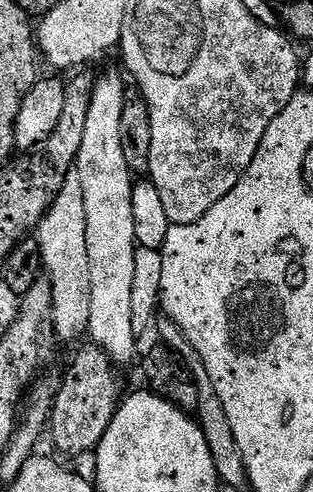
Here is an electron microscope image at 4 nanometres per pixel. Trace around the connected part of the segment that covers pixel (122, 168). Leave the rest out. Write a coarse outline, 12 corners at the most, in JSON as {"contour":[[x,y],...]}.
{"contour":[[123,74],[94,82],[76,176],[88,215],[88,337],[134,357],[135,182]]}

